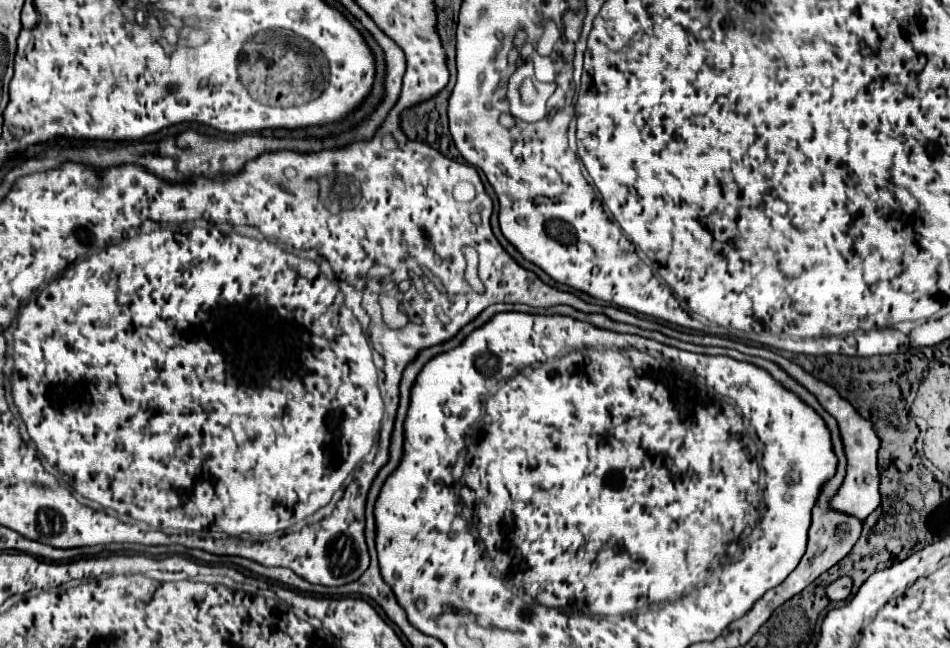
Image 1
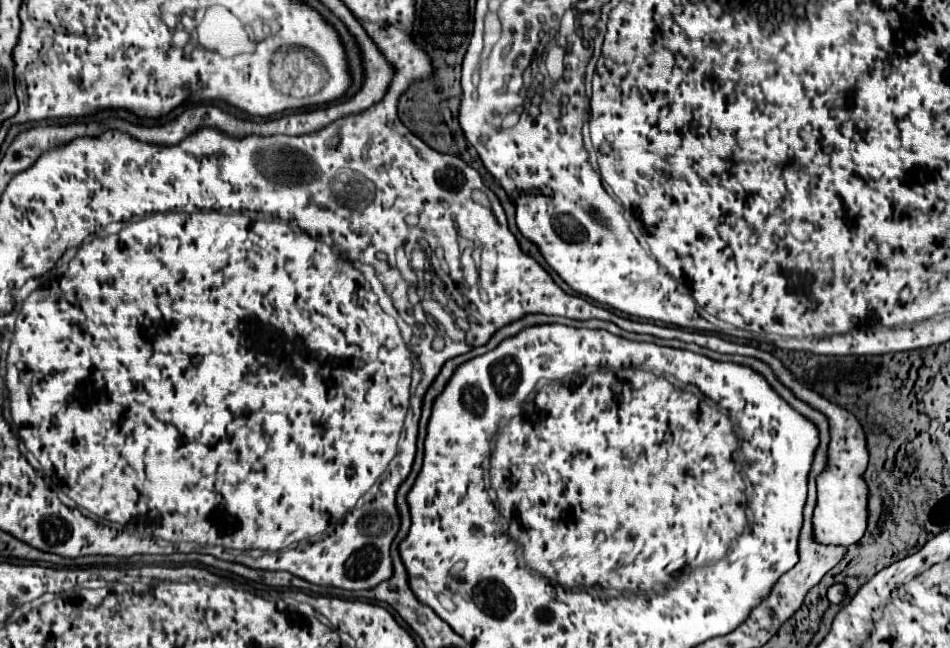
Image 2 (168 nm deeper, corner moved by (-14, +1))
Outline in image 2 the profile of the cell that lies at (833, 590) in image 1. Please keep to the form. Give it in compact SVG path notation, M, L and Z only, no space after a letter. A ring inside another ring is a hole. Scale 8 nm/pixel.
M836 583L836 585L832 585L830 589L828 589L828 599L830 599L830 603L842 603L844 601L844 595L846 595L846 585L842 585L842 583Z

